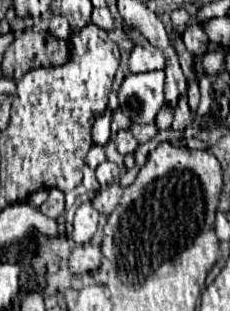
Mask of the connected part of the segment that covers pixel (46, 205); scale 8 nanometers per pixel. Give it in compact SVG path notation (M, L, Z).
M48 189L48 199L38 209L52 219L60 217L64 213L64 193L60 189Z

